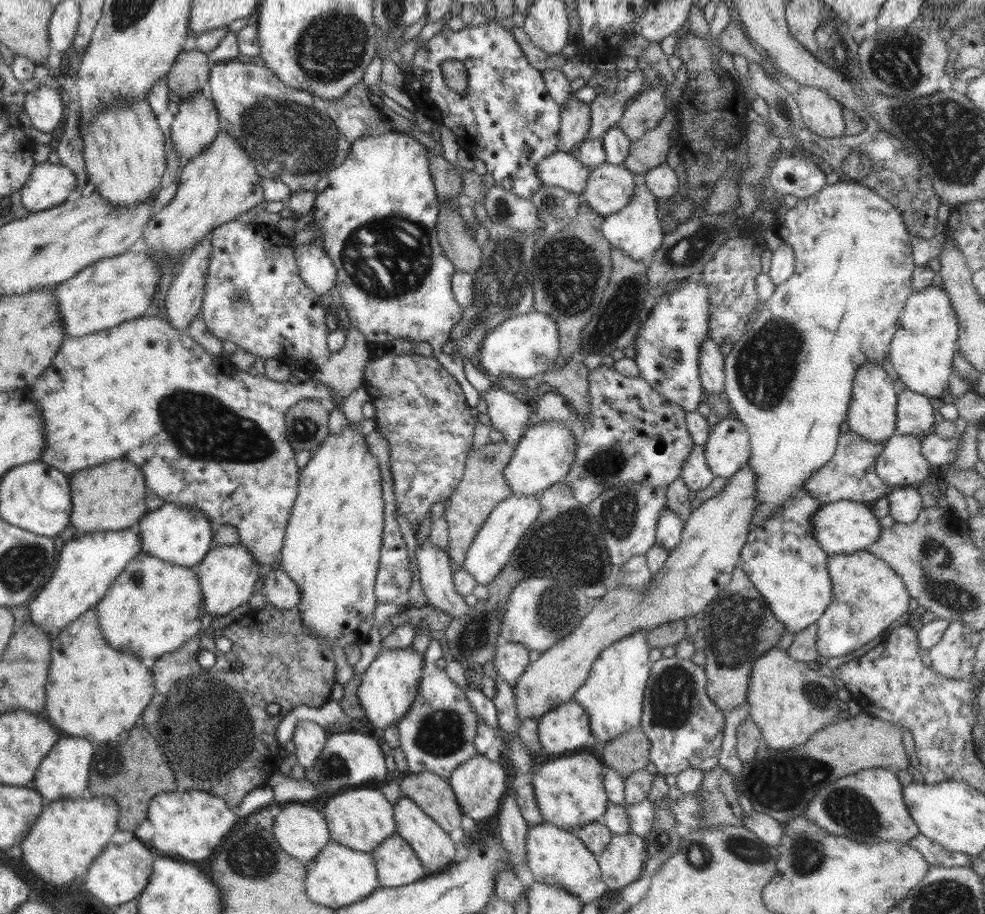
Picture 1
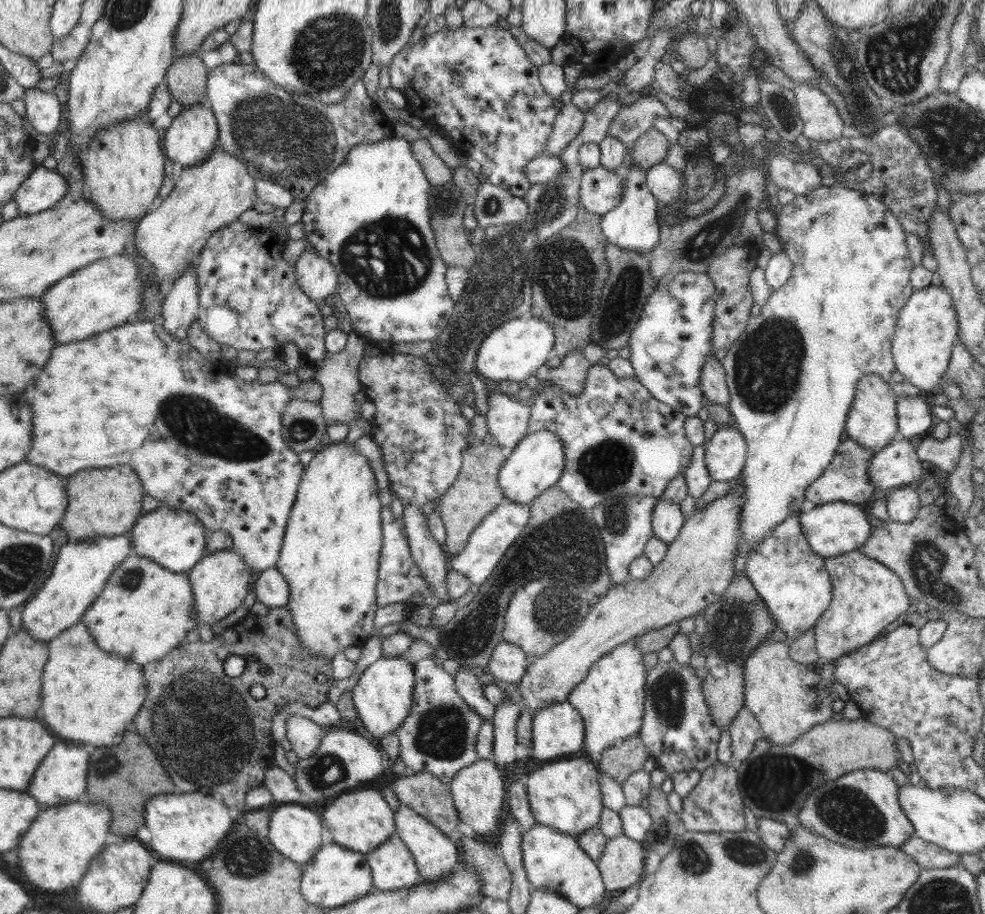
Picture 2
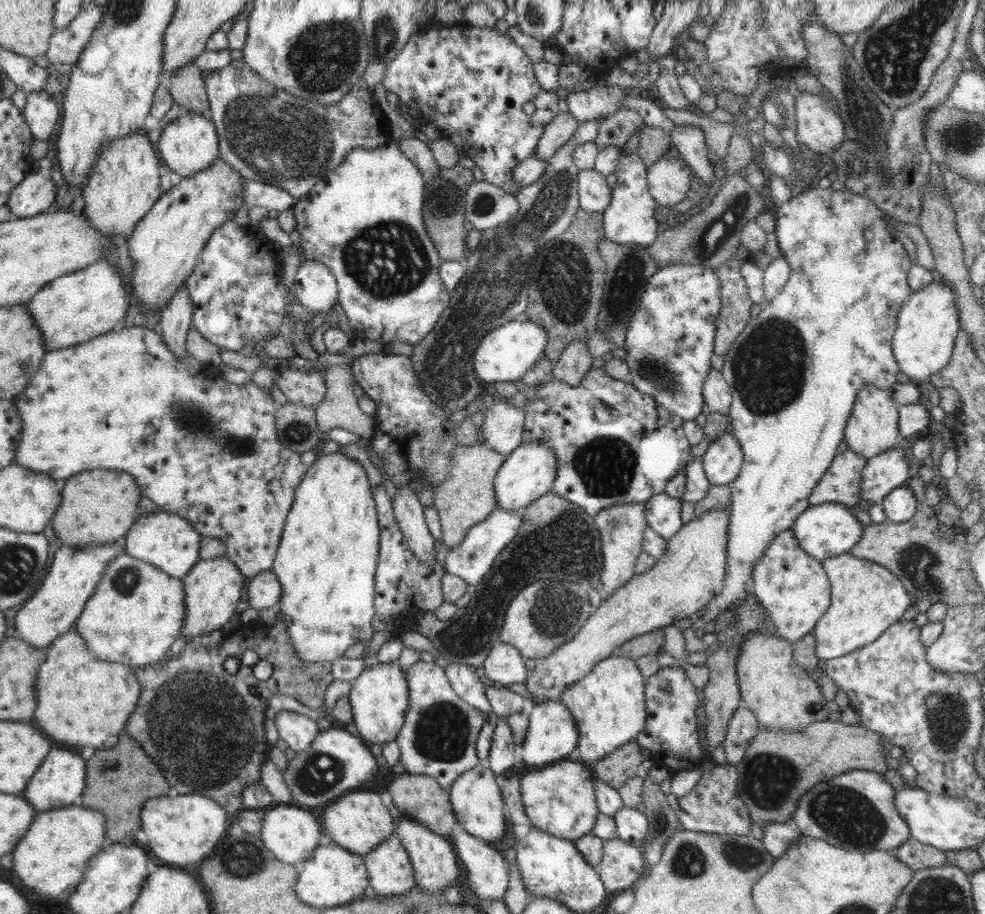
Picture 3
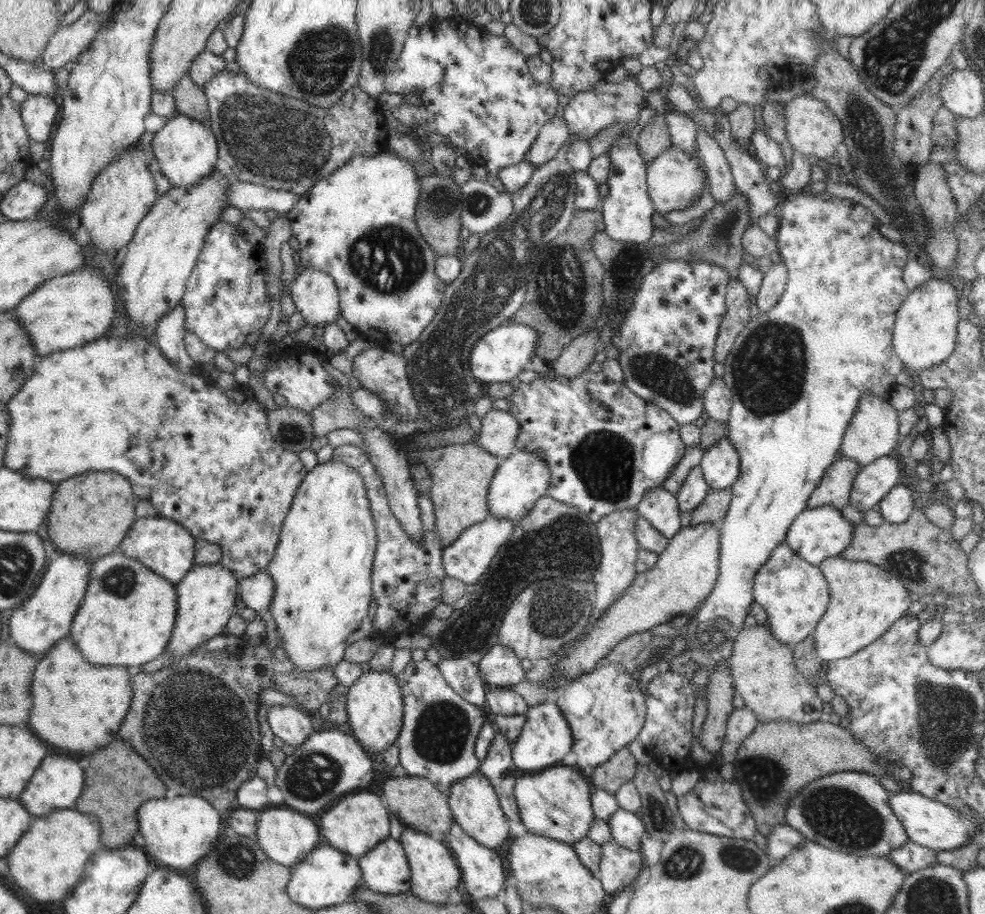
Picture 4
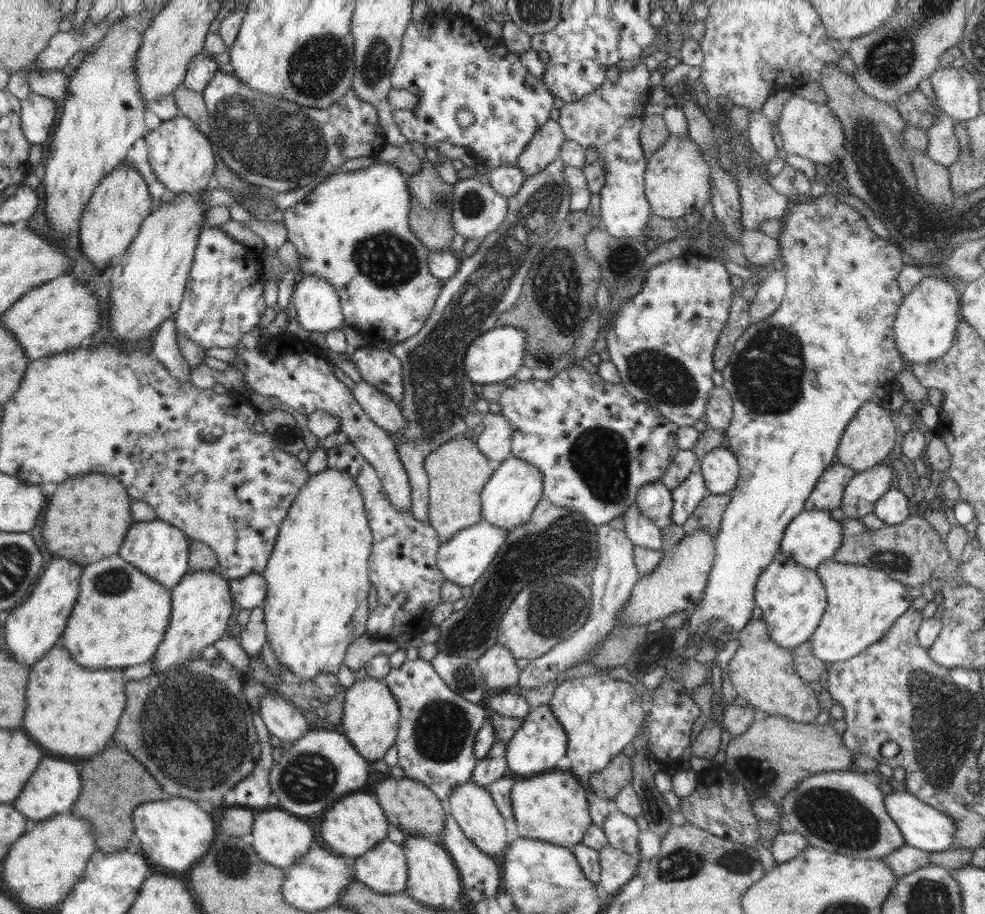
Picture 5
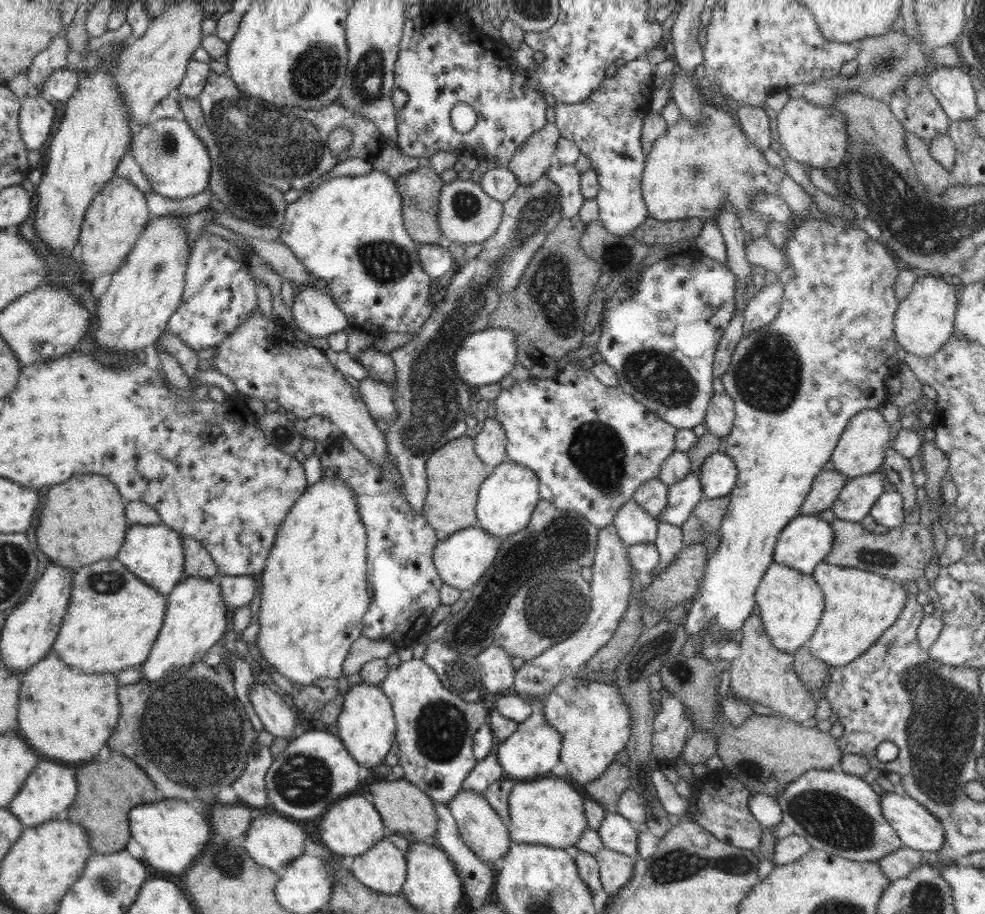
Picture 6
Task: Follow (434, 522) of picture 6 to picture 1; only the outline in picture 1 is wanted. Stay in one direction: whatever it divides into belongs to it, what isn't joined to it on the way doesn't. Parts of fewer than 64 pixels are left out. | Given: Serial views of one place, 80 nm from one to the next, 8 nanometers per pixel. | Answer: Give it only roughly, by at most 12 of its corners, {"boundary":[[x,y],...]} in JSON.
{"boundary":[[516,446],[470,449],[449,498],[446,553],[461,568],[492,510],[513,495]]}

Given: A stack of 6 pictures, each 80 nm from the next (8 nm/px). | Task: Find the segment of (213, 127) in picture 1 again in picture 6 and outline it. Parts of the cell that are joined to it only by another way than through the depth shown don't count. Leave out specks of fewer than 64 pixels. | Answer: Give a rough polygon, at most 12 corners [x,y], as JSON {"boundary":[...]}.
{"boundary":[[183,120],[134,130],[130,153],[166,198],[209,186],[212,161]]}

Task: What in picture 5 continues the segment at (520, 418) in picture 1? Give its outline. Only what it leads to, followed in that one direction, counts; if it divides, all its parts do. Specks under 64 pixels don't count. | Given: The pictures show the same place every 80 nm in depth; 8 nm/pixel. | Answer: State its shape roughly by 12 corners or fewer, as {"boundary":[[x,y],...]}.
{"boundary":[[487,413],[476,440],[486,459],[512,456],[512,427],[501,413]]}

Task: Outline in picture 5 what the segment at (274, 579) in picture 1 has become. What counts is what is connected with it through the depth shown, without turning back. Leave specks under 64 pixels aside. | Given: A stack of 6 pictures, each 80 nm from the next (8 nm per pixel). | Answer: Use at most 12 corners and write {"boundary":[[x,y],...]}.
{"boundary":[[262,574],[230,579],[240,608],[263,606],[268,585]]}

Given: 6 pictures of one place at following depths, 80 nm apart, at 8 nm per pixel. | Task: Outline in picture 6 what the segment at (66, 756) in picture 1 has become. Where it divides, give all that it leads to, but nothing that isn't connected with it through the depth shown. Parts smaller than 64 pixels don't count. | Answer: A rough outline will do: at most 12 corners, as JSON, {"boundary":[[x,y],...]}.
{"boundary":[[38,762],[6,807],[24,827],[65,820],[75,771]]}

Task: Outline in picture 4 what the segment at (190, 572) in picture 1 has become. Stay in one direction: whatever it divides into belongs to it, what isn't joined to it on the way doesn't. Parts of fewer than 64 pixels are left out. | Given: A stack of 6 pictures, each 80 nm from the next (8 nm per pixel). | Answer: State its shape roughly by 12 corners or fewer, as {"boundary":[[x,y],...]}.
{"boundary":[[120,551],[91,564],[69,635],[92,664],[160,656],[176,585]]}

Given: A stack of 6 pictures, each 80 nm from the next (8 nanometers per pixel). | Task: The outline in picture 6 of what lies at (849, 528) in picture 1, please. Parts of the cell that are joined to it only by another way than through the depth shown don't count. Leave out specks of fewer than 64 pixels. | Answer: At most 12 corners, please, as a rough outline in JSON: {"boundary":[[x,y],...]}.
{"boundary":[[817,514],[780,531],[773,562],[802,574],[830,554],[834,535]]}

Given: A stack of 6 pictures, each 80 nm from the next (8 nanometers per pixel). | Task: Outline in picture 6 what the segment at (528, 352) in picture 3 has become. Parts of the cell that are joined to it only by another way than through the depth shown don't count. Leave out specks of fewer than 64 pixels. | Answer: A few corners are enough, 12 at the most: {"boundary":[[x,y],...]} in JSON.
{"boundary":[[514,331],[473,332],[453,358],[471,388],[500,382],[518,363]]}

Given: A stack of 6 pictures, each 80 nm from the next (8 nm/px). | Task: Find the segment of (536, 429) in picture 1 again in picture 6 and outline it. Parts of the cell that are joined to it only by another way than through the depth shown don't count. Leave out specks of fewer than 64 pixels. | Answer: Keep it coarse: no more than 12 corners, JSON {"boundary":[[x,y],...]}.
{"boundary":[[505,461],[484,480],[478,526],[512,536],[540,500],[530,468]]}

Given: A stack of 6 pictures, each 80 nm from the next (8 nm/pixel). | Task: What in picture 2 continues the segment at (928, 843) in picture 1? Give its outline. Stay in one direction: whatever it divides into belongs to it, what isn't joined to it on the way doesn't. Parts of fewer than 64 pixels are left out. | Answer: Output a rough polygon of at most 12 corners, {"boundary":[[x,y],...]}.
{"boundary":[[910,836],[900,847],[922,869],[959,864],[960,855]]}

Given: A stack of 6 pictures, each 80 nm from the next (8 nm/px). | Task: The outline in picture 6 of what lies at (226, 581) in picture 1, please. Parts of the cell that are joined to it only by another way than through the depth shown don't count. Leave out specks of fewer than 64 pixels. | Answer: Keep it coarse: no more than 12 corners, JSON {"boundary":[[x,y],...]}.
{"boundary":[[217,578],[167,595],[141,679],[204,660],[226,632]]}

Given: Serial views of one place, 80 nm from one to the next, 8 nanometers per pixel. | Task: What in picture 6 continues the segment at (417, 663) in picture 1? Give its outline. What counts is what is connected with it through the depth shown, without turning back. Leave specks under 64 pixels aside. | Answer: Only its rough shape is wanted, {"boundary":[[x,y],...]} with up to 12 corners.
{"boundary":[[380,685],[343,692],[338,736],[364,770],[392,750],[396,721]]}

